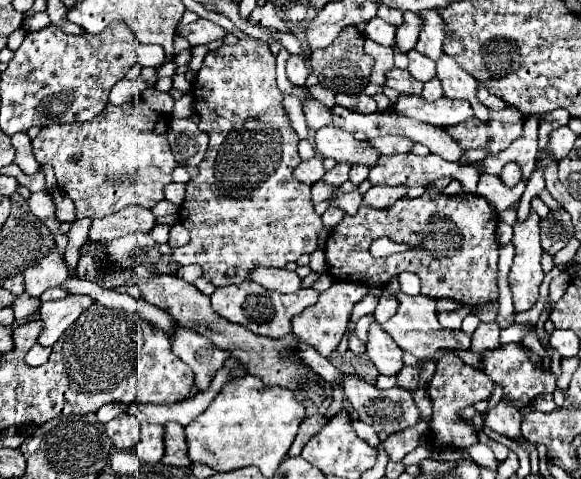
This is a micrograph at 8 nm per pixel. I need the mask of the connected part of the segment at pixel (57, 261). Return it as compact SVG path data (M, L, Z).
M53 249L47 257L39 261L37 267L25 269L23 277L25 277L25 293L29 293L31 297L39 297L45 289L61 285L69 275L59 251Z

